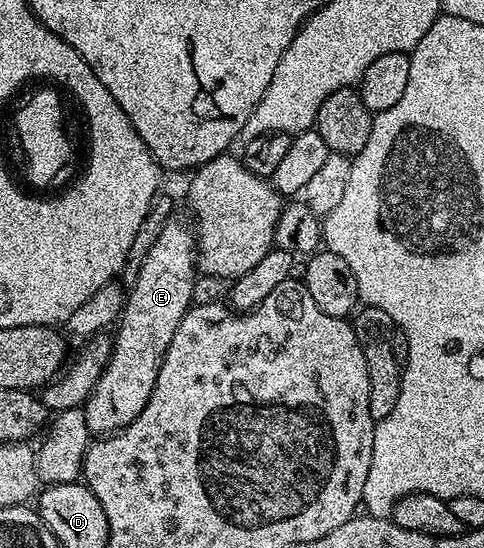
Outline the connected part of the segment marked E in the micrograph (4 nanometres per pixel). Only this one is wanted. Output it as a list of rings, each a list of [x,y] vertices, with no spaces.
[[[179,218],[168,220],[154,246],[150,246],[150,254],[141,262],[136,283],[127,293],[123,313],[114,328],[110,362],[102,378],[98,378],[98,386],[94,386],[90,398],[82,405],[86,426],[93,437],[110,436],[130,426],[142,414],[146,402],[150,402],[170,338],[174,338],[178,322],[193,307],[197,275],[198,245],[193,225],[183,224]]]

